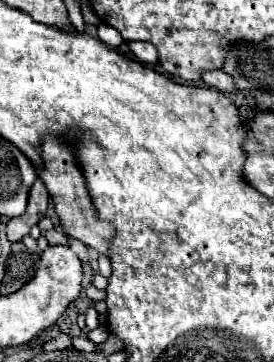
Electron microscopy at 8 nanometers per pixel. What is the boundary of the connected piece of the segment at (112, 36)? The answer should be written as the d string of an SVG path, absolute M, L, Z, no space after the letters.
M104 22L98 24L98 40L104 42L106 46L110 46L110 48L118 48L118 46L124 42L122 36L120 36L120 32L114 30L112 26L104 24Z

